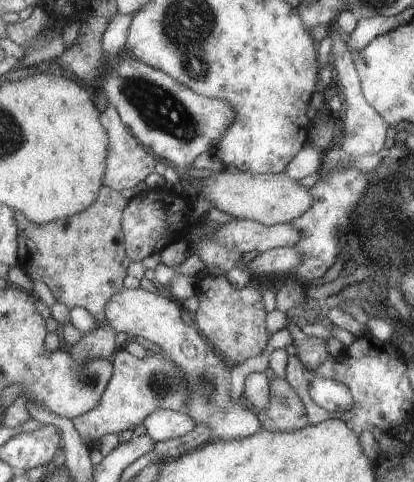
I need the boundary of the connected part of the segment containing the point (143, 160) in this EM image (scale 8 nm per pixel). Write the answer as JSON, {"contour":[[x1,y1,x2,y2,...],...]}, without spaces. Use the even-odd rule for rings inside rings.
{"contour":[[113,104,107,106,107,109,101,115,101,120,109,132,110,140,107,176,104,178,103,184,117,191,124,190,125,188,126,190,133,188,154,171,154,166,156,166,158,158,146,150,145,146,134,138,129,128,124,126]]}

